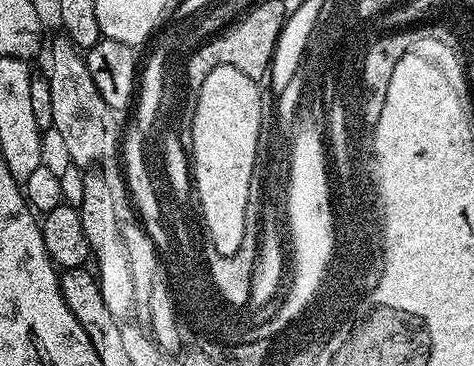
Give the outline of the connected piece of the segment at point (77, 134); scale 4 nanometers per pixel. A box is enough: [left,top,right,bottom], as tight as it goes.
[48,34,121,174]

